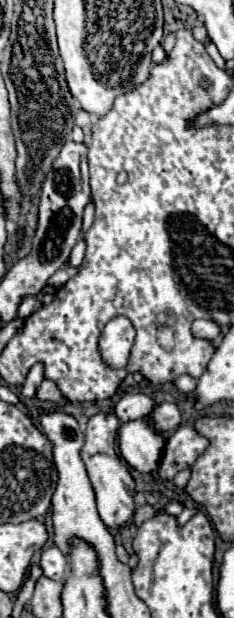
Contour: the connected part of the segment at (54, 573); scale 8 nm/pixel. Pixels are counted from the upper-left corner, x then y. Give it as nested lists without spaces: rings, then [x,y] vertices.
[[[46,547],[40,557],[40,567],[44,569],[44,575],[54,581],[64,581],[64,573],[68,567],[68,557],[58,547]]]

